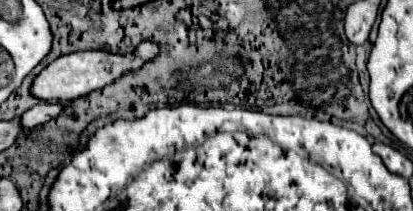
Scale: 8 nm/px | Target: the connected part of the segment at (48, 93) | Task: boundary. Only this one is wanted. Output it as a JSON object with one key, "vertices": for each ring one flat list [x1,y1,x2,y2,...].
{"vertices":[[143,40,137,48,135,48,135,58,129,60,127,56,121,54,111,54,111,52,103,52,103,50,87,50,87,52,73,52,73,54,65,54,61,58,57,58,55,62,51,62,35,80,33,80,33,96,37,96,39,100,45,102,67,102,67,100,75,100,75,98,83,98,95,90,103,90,105,86,111,86,115,80,119,80,121,76,125,76,129,70,135,72,139,68,143,68,147,62,153,62,159,56,159,44,151,42,151,40]]}

